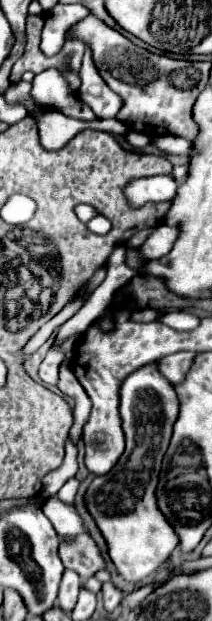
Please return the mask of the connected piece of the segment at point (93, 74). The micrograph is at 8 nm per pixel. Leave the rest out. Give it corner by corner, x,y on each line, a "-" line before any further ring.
86,49
86,55
83,56
80,78
80,99
94,109
98,119
114,117
120,111
122,99
104,83
93,63
91,49

